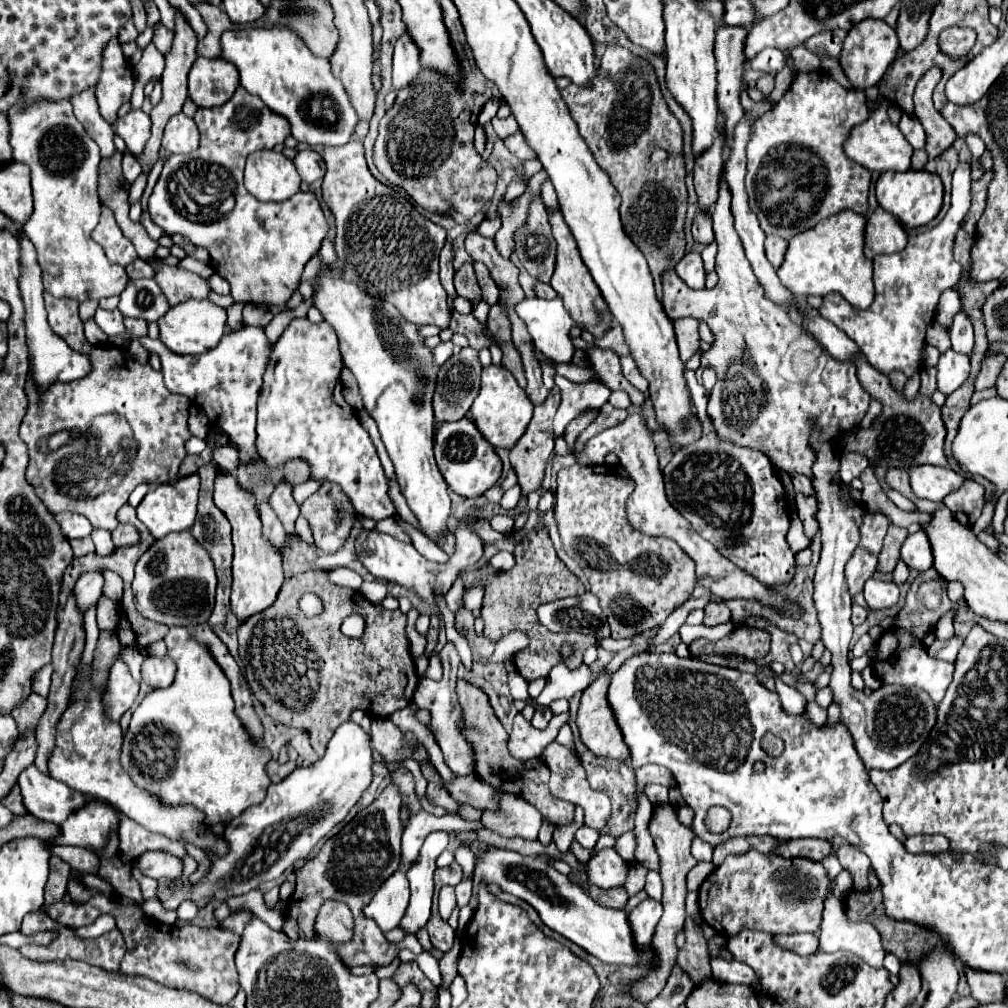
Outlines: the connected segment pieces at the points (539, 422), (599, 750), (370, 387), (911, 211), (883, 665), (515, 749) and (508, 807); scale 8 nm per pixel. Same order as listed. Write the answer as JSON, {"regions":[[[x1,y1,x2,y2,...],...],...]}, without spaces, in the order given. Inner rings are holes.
{"regions":[[[555,385,555,387,549,391,545,403,535,405,535,415,533,415,533,419,531,419,525,435,523,435,521,441,511,449,511,465,513,465,513,469,515,469,517,475,519,475,521,493,523,493,525,497,527,497,529,493,537,491,537,489,541,487,541,483,543,483,545,467,547,467,547,461,549,461,549,457,551,457,551,449,553,449,553,445,555,445,555,443,553,443,553,427,551,427,551,423,553,423,553,417,555,417,555,411,557,411,559,403,561,403,561,391,559,391,559,387]],[[601,675,597,681,593,681,583,691,581,705,579,705,579,711,577,711,577,727,579,727,581,741,585,743,585,747,589,747,589,751,593,751,595,755,601,755,601,757,613,757,613,759,627,761,629,759,629,747,625,747,625,743,621,739,621,729,617,727,613,711,607,703,609,679,611,679,609,675]],[[321,265,317,275,319,275,319,287,313,293,313,307,317,307,323,315,323,321,335,329,339,337,339,351,341,351,343,363,355,375,363,397,363,407,379,427,383,445,395,465,401,493,405,495,409,509,419,519,425,535,437,543,447,529,451,499,447,495,447,483,439,473,439,467,433,457,435,417,433,417,431,401,433,401,437,371,439,371,437,363,433,363,433,349,425,347,425,337,419,333,419,325,413,325,407,319,403,319,397,307,393,307,391,303,365,295,365,291,357,289,357,283,345,281,343,275,335,279,333,271,325,265]],[[905,171,905,173,883,173,877,181,877,201,899,219,907,229,927,225,937,217,943,205,943,183,941,177,929,171]],[[891,629,881,635,875,645,875,657,871,659,871,667,885,683,897,683,903,687,921,687,925,689,935,703,939,703,953,679,953,665,933,659,927,655,923,643,915,639,909,631]],[[519,713,515,717,513,723,513,731,509,737,509,751,515,759,533,759,539,757,543,753,543,749,555,741,559,727,567,723,567,713,563,715,555,715,549,723,547,729,535,729,529,721,523,719,523,715]],[[505,793,501,795,499,807,495,811,485,811,481,821,487,829,499,835,505,837,521,835,525,839,536,840,542,824,542,816,521,796]]]}

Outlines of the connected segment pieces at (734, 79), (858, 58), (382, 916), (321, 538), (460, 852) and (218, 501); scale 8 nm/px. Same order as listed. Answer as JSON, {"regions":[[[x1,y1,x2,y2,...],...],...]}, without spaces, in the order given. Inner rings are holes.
{"regions":[[[717,27,715,33,715,59,717,59,717,97,719,109,725,113,727,145,731,143,733,127,741,119,743,107,739,103,739,91,745,73,745,27]],[[863,19,855,27,851,27,851,31,847,33,847,37,843,41,843,51,841,51,839,63,845,71,845,75,849,77,849,81,853,83,853,87,863,91,863,89,879,83,879,79,889,69,889,65,895,61,897,49,899,49,899,39,897,39,897,33,893,27,889,27,883,19]],[[395,871,375,893,371,903,365,907,365,915,371,917,379,929,391,931,397,927,409,905,409,881,403,871]],[[335,483,321,485,301,503,301,515,311,523,315,545,335,553,355,523,355,509]],[[459,847,455,851,455,861,463,867,463,877,469,879,473,875,473,865,475,865,475,857,467,847]],[[221,473,215,479,215,491,213,491,215,505,225,513,233,527,233,593,231,593,231,609,237,615,239,621,249,619,255,613,265,611,265,607,273,605,273,599,277,599,277,593,285,581,283,569,281,569,281,553,277,547,273,547,265,537,261,529,261,519,255,507,253,493,239,487,237,479,233,475]]]}

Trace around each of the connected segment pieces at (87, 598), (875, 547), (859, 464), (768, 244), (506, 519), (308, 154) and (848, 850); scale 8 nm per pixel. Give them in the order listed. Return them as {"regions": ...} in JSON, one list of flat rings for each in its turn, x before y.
{"regions":[[[101,573,99,575,81,575,75,585,79,609,85,611,87,607,95,605,101,597,101,589,103,589,103,575]],[[867,513,861,525,859,547,867,547,873,555,879,555,885,533,887,533,887,519,879,513]],[[847,452,841,456,841,465,839,475,842,482,851,483,854,478,857,478,869,466,868,459,861,454,855,452]],[[767,235,767,239,765,239,765,253,767,253,767,259,771,261,771,265,775,269,781,267,785,251,787,251,787,241,785,239,781,239,777,235]],[[495,515,495,517,491,519,491,527,493,527,495,531,499,531,499,533,509,531,509,529,513,527,513,523,511,523,511,515]],[[313,149,299,151,297,157,293,159,293,163,305,183,313,183,317,179,323,179,323,175,325,175,325,163,323,163,321,155]],[[843,843,837,849,837,857,839,857,839,863,843,865,843,869,851,871,853,887,855,889,867,889,869,887,869,881,867,881,869,857,865,853,857,851,855,847,849,847,849,843]]]}

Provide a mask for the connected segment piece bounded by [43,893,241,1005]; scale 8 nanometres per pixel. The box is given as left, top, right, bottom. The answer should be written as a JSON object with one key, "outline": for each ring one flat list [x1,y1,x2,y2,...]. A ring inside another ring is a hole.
{"outline":[[103,893,93,895,87,903,65,903,55,901,43,907,47,915,61,925,69,928,79,928,90,925,99,915,113,915,119,931,125,935,127,953,121,961,121,973,125,975,145,975,155,979,167,987,197,991,205,999,217,1005,229,1005,229,1001,237,995,237,969,235,969,235,951,239,947,241,937,223,927,173,927,161,925,159,921,149,919,135,905,121,905,117,899,109,899]]}

